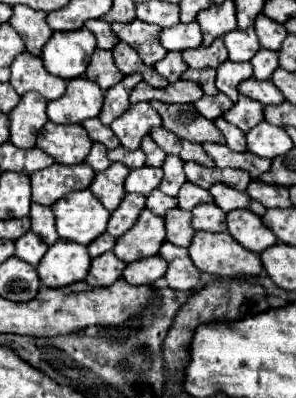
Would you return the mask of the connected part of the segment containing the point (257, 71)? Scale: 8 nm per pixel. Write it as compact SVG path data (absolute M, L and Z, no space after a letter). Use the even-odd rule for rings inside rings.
M260 48L258 54L252 58L252 66L254 66L254 78L270 80L272 72L278 68L278 52Z

